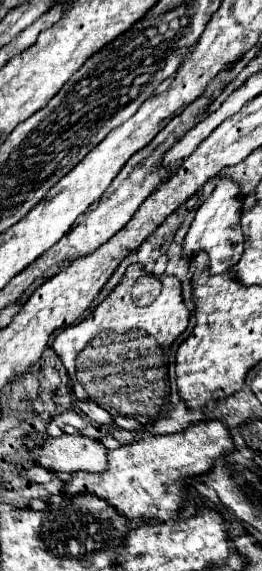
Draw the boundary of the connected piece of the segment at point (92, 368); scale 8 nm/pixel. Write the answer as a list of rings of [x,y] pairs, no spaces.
[[[140,265],[128,267],[128,283],[126,275],[124,279],[110,291],[110,295],[78,325],[70,325],[64,331],[60,331],[52,343],[52,349],[62,359],[68,377],[70,387],[74,395],[78,395],[80,401],[94,401],[102,409],[106,409],[110,415],[126,415],[136,417],[140,423],[148,425],[160,417],[166,415],[166,407],[170,401],[170,387],[168,387],[168,351],[172,341],[188,327],[190,311],[186,309],[182,295],[180,295],[180,281],[176,277],[162,275],[162,293],[156,297],[154,303],[146,307],[132,305],[130,289],[138,275],[144,275]]]

